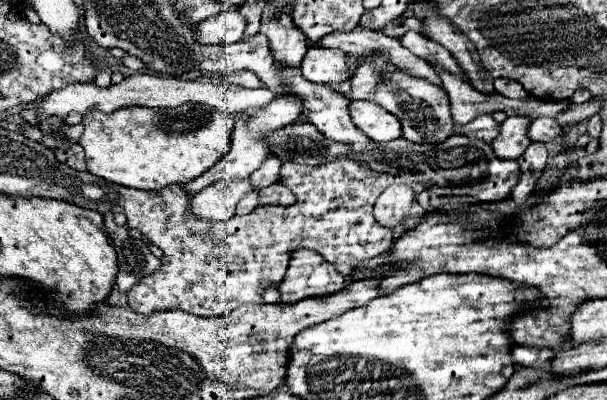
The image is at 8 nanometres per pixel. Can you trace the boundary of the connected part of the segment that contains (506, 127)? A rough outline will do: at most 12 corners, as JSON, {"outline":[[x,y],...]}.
{"outline":[[511,116],[491,142],[501,158],[517,160],[531,144],[531,118]]}

